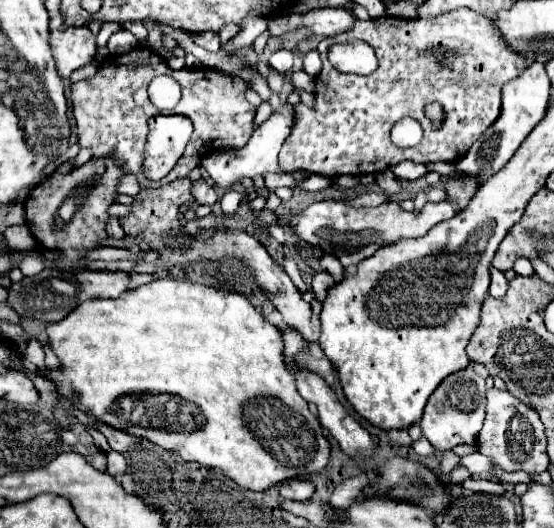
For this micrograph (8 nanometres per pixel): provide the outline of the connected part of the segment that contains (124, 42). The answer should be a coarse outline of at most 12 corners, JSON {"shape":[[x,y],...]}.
{"shape":[[129,30],[109,38],[111,54],[133,50],[139,40]]}

